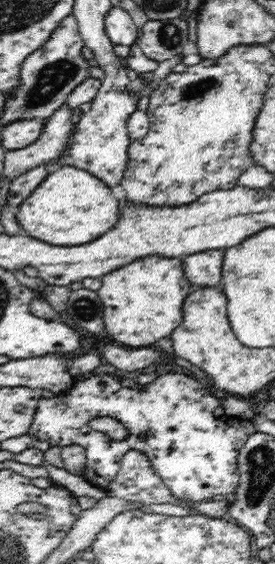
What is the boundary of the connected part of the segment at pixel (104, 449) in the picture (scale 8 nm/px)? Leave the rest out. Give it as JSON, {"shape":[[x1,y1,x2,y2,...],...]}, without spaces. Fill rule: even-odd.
{"shape":[[175,367,166,369,166,372,154,381,143,386,143,390,140,390,140,386,136,389,122,387,116,375,90,376,84,383,73,384,73,387,66,392,55,394,50,399,42,398,38,402,29,434,40,441,47,441,50,446,59,445,63,448,78,445,84,448,88,463,84,478,101,488,106,487,116,477,124,455,130,450,136,450,146,454,151,466,164,480,168,489,180,499,200,502,214,495,225,496,228,493,235,493,239,481,237,457,246,440,256,432,251,419,245,419,238,413,215,417,214,409,219,407,218,394,211,388,204,388,185,371],[104,415,114,417,124,424,127,430,124,439,114,440,104,432,94,431,88,426,94,417,104,417]]}

